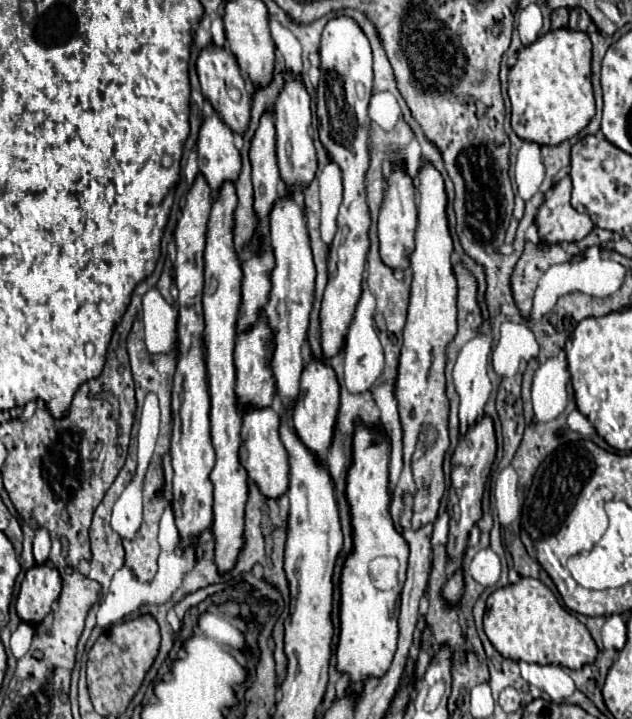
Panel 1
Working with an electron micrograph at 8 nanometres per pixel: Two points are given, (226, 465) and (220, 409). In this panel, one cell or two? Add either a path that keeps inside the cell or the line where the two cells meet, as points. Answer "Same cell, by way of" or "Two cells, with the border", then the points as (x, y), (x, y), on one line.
Same cell, by way of (225, 448)

